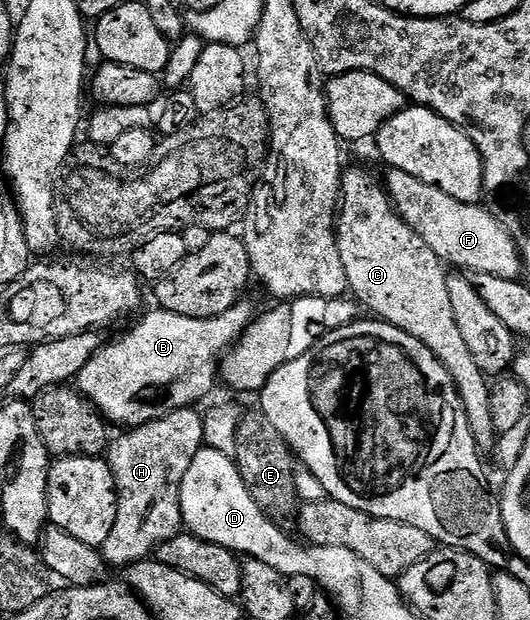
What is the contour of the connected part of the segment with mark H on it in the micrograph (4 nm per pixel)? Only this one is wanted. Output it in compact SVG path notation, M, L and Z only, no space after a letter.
M195 408L172 410L171 413L155 418L143 426L128 429L119 439L108 445L105 455L107 463L115 477L117 492L117 520L113 524L113 532L109 532L109 540L101 548L103 561L108 567L126 568L135 562L150 559L158 551L162 542L173 540L184 529L181 512L181 480L185 480L185 472L189 472L189 464L199 450L204 449L203 414Z

